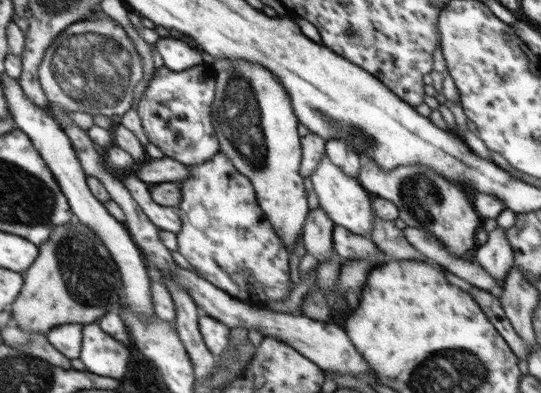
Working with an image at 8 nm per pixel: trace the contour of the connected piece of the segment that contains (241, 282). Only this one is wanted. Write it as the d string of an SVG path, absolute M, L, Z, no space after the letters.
M219 151L212 159L198 165L187 165L187 168L189 176L179 182L182 200L177 209L182 225L177 233L177 251L188 260L200 276L232 297L242 301L250 299L258 303L286 299L294 287L290 280L290 266L288 266L289 251L257 203L248 177L242 177L242 174L238 173L230 163L230 158Z

